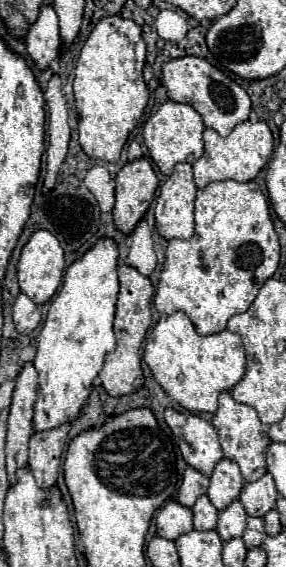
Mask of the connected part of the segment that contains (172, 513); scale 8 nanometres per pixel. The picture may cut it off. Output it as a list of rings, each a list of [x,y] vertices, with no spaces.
[[[171,500],[171,502],[167,502],[167,504],[159,510],[159,514],[157,514],[157,534],[159,534],[161,538],[177,540],[181,534],[187,534],[187,532],[191,532],[191,530],[193,530],[193,512],[191,512],[189,508],[185,508],[185,506],[181,506],[179,502]]]

